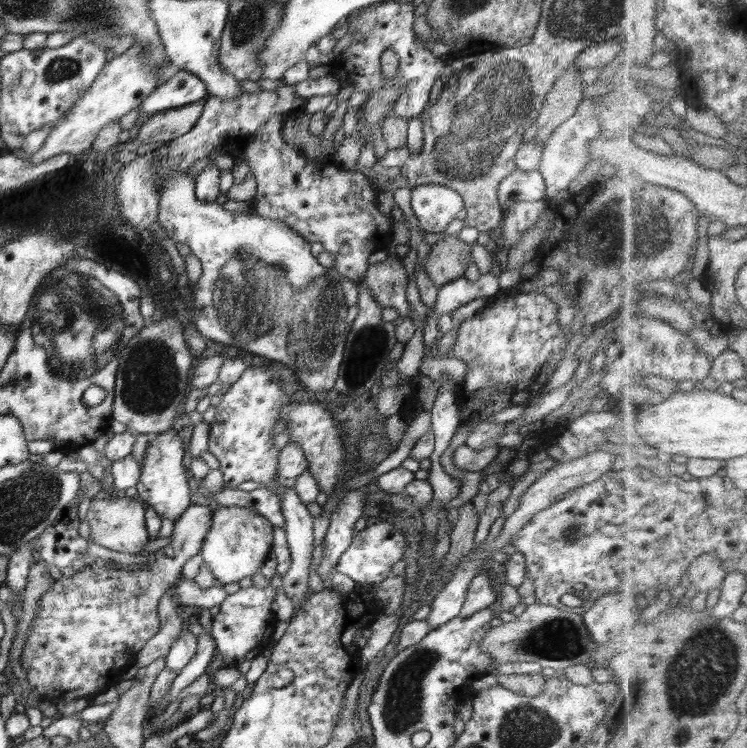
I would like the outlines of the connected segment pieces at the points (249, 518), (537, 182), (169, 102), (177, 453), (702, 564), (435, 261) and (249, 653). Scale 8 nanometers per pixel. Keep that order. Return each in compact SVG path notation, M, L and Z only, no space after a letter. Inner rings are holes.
M239 506L220 507L213 510L211 517L212 524L199 553L220 584L238 583L259 572L271 554L273 524L251 508Z
M517 169L500 182L498 203L503 212L508 211L519 203L543 200L546 190L544 178L537 171Z
M186 71L177 72L172 78L160 83L139 106L139 114L154 114L204 101L210 96L205 82Z
M173 429L155 435L156 438L145 450L141 460L141 475L136 485L136 498L153 506L158 514L174 521L193 504L190 501L190 486L184 467L184 454L186 454L184 442Z
M706 553L691 562L690 580L700 591L722 588L727 577L724 561L716 553Z
M446 236L431 246L426 257L425 271L437 288L464 277L466 266L472 260L472 245L462 242L458 236Z
M254 585L240 587L238 592L228 595L213 618L210 634L215 641L217 653L222 655L223 666L237 666L243 661L256 659L273 641L276 623L279 621L271 611L274 587L256 588Z

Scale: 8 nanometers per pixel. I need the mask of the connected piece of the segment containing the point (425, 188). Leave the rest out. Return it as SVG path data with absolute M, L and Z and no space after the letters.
M426 184L412 190L412 212L419 226L430 234L445 233L448 225L464 209L463 199L452 188Z

